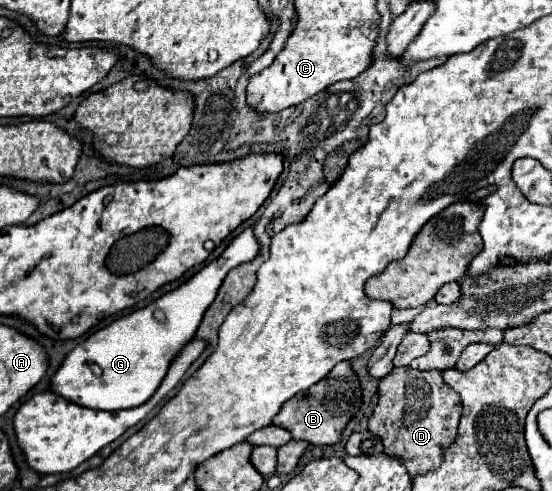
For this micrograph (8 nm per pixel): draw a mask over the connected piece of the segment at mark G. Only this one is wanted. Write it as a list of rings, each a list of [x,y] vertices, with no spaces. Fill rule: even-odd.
[[[246,228],[228,244],[218,260],[198,270],[186,284],[164,294],[156,302],[150,302],[146,308],[114,320],[106,328],[80,342],[50,378],[50,392],[56,392],[64,400],[78,406],[110,412],[144,404],[160,386],[160,380],[166,376],[172,358],[186,342],[194,338],[198,324],[206,308],[214,302],[226,274],[238,264],[254,260],[258,250],[260,246],[252,228]],[[154,310],[162,310],[166,314],[166,324],[154,320]]]

